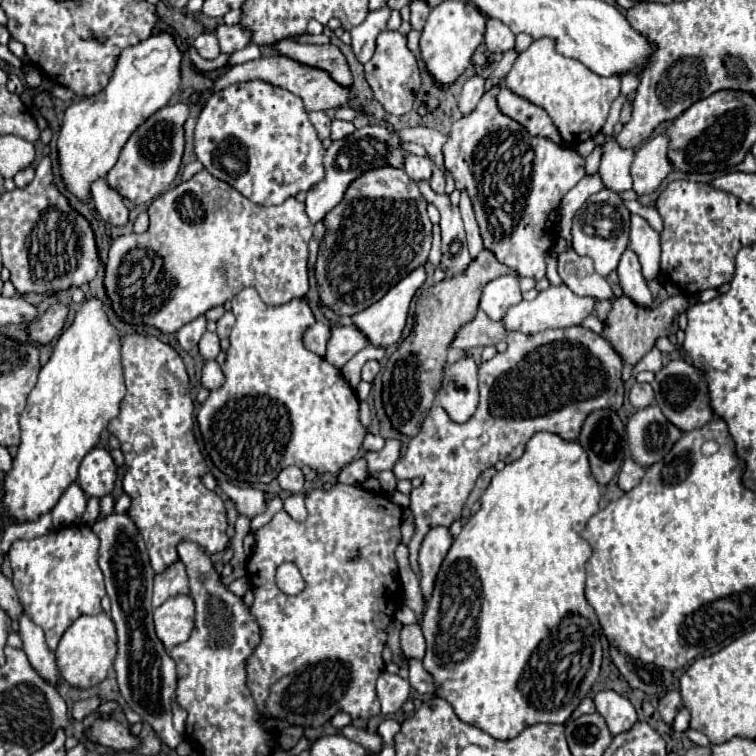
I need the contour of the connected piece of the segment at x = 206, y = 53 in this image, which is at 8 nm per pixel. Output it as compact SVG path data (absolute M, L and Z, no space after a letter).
M211 32L199 34L199 36L195 38L193 46L195 46L195 50L197 50L203 58L207 58L207 60L213 60L213 58L217 58L217 56L221 54L219 44L217 44L217 36L211 34Z

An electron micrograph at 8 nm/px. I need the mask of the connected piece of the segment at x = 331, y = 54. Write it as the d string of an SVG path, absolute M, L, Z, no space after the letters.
M285 38L285 40L279 40L275 44L275 48L283 56L289 56L289 58L301 62L301 64L309 64L309 66L323 68L323 70L331 72L333 80L339 82L341 86L351 86L353 84L351 72L349 72L347 62L345 62L345 56L333 44L313 46L313 44L297 44L297 42L291 42L289 38Z

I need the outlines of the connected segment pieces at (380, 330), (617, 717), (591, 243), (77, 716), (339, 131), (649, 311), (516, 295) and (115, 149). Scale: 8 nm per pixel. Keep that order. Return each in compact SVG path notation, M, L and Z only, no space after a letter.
M425 266L421 268L415 268L409 276L405 276L405 280L401 280L397 286L393 286L379 302L375 302L373 306L365 308L363 312L355 314L353 316L353 324L369 338L371 344L375 346L391 346L395 342L399 342L401 334L403 334L403 328L405 328L405 322L407 322L407 314L409 314L409 304L415 296L415 292L419 290L419 286L425 282L427 278L427 272L425 272Z
M601 690L593 700L597 706L597 712L605 718L609 732L613 736L627 732L637 722L637 712L633 704L627 698L619 696L617 692Z
M607 188L597 192L595 196L589 198L589 202L603 202L603 204L619 204L619 214L623 218L623 228L615 238L601 238L601 236L587 236L583 230L575 230L575 222L581 222L583 212L577 212L573 218L573 228L571 228L571 246L579 256L589 256L595 262L595 270L601 276L607 276L613 272L619 264L621 254L625 252L629 244L629 212L623 206L623 200L619 194L609 192Z
M91 696L89 700L83 700L83 702L77 702L75 706L73 706L73 710L71 710L71 716L73 716L73 720L83 720L89 712L95 712L97 708L99 708L99 696Z
M333 120L331 124L331 140L341 140L345 136L349 136L355 130L353 122L345 122L345 120Z
M619 296L613 302L613 308L607 316L605 322L605 332L603 336L611 342L611 346L617 350L617 354L629 362L629 364L637 364L657 342L657 338L661 336L669 336L671 332L677 330L675 318L687 308L687 298L685 296L671 296L665 302L661 302L657 308L645 308L635 304L629 296Z
M499 276L491 280L481 294L479 308L493 320L503 320L505 312L521 302L521 290L519 290L519 278L515 276Z
M171 32L151 34L121 52L109 84L99 94L81 98L65 110L57 148L61 176L69 192L85 200L89 184L105 176L115 166L119 152L133 130L163 108L177 92L181 82L181 62L183 52Z

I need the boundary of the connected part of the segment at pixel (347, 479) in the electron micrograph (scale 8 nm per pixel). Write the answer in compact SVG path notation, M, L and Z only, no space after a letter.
M359 458L341 470L339 482L341 484L361 484L363 480L367 480L367 476L369 476L369 470L365 468L365 458Z

